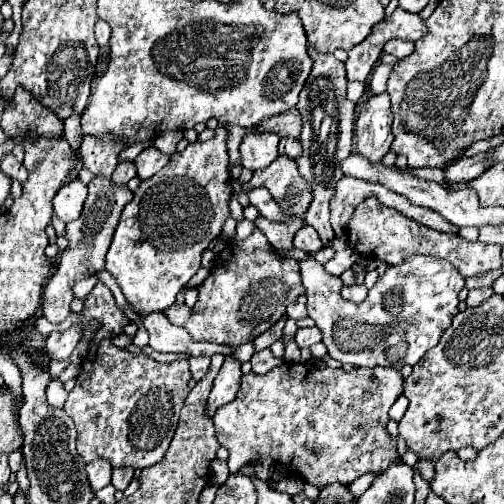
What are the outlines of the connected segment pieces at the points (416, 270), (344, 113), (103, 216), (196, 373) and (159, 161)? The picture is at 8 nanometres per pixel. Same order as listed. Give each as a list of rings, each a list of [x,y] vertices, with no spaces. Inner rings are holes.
[[[314,256],[298,260],[302,272],[302,284],[306,288],[308,298],[308,316],[322,330],[324,346],[328,348],[328,356],[340,360],[342,364],[354,366],[388,366],[400,370],[404,364],[414,366],[430,348],[434,348],[444,334],[444,330],[452,324],[452,318],[458,314],[458,292],[464,288],[464,278],[460,272],[446,260],[434,256],[412,256],[402,266],[390,266],[386,274],[378,278],[374,288],[368,292],[366,300],[360,304],[344,300],[336,292],[336,276],[324,274],[318,276],[318,270],[324,270]]]
[[[310,48],[310,56],[314,60],[312,72],[300,92],[298,110],[302,112],[302,156],[296,160],[300,174],[306,178],[310,190],[312,190],[312,202],[304,214],[306,224],[310,224],[322,238],[322,242],[330,240],[334,236],[334,230],[330,226],[330,198],[334,196],[336,182],[344,176],[342,174],[342,162],[352,152],[352,136],[354,136],[354,108],[356,104],[346,98],[346,70],[344,62],[336,60],[330,52],[318,52],[316,48]],[[316,110],[322,112],[322,120],[316,122]]]
[[[94,178],[88,184],[88,200],[84,202],[84,210],[82,210],[80,218],[74,220],[72,224],[66,224],[66,238],[68,238],[70,244],[68,244],[66,250],[62,250],[58,268],[44,286],[42,314],[52,324],[60,324],[60,322],[64,322],[68,318],[70,302],[74,300],[72,286],[78,280],[82,280],[86,276],[96,276],[96,272],[104,270],[104,256],[108,252],[114,228],[118,224],[122,208],[130,200],[132,200],[132,192],[126,186],[114,188],[114,184],[110,184],[110,180],[102,180],[102,178]]]
[[[188,358],[190,362],[190,372],[192,372],[192,378],[198,382],[206,372],[208,372],[208,366],[210,366],[210,358]]]
[[[154,146],[142,150],[138,154],[138,158],[134,160],[134,166],[136,166],[136,172],[138,172],[138,178],[140,180],[146,180],[150,176],[154,176],[158,170],[162,170],[166,166],[170,158],[168,156],[162,156],[162,152],[158,152]]]

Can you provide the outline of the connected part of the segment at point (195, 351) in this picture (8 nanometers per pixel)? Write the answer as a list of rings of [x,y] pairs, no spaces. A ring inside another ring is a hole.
[[[150,312],[148,316],[142,318],[142,324],[150,334],[150,346],[158,352],[174,352],[174,354],[186,352],[188,356],[212,356],[216,352],[224,356],[232,354],[230,346],[194,342],[184,328],[172,326],[162,312]]]

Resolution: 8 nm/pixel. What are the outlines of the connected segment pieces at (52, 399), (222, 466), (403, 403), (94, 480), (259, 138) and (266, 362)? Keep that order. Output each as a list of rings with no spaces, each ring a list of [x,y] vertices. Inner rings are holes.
[[[55,379],[49,383],[46,389],[46,396],[51,406],[62,408],[67,399],[68,392],[64,389],[64,384]]]
[[[214,460],[210,464],[210,472],[212,472],[212,482],[214,484],[224,484],[226,478],[228,478],[228,474],[230,474],[226,462],[222,462],[222,460]]]
[[[400,396],[400,398],[398,398],[398,400],[396,400],[396,402],[390,408],[390,418],[398,422],[398,420],[404,416],[406,408],[408,408],[408,400],[406,400],[404,396]]]
[[[94,460],[86,464],[86,474],[92,486],[92,492],[98,492],[106,484],[110,484],[110,472],[112,472],[112,466],[106,464],[106,460]]]
[[[260,132],[260,134],[246,134],[240,144],[242,166],[250,170],[266,168],[278,156],[278,134]]]
[[[262,350],[262,352],[256,352],[254,358],[252,358],[252,370],[258,372],[258,374],[266,374],[268,370],[276,368],[278,364],[282,364],[278,358],[272,356],[270,350]]]

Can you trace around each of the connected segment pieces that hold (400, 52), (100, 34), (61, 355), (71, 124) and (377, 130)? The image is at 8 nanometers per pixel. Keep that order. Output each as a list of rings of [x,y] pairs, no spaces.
[[[390,40],[384,44],[384,54],[396,54],[396,58],[404,58],[412,54],[414,44],[412,42],[402,42],[402,40]]]
[[[104,20],[96,22],[96,40],[100,46],[106,46],[110,40],[110,26]]]
[[[68,328],[64,332],[52,332],[46,338],[46,354],[52,360],[66,360],[66,358],[70,358],[78,340],[80,340],[78,328]]]
[[[72,114],[64,120],[64,140],[68,140],[68,144],[78,150],[78,144],[82,142],[82,128],[80,128],[80,114]]]
[[[384,94],[372,96],[358,112],[356,120],[356,152],[368,162],[380,162],[392,144],[392,108]]]

